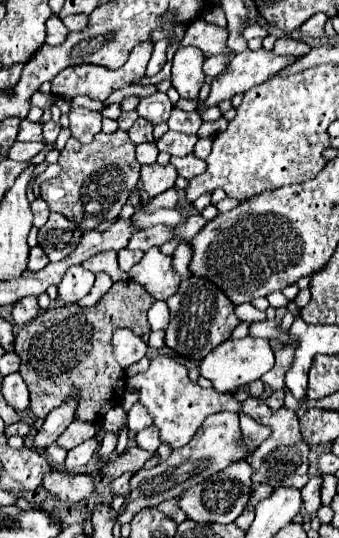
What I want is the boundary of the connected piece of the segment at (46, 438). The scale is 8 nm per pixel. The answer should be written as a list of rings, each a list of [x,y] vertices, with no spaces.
[[[71,396],[61,408],[55,408],[43,422],[41,430],[33,436],[33,448],[35,450],[45,450],[51,446],[57,436],[73,422],[73,412],[75,412],[75,396]]]

